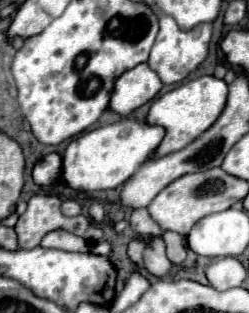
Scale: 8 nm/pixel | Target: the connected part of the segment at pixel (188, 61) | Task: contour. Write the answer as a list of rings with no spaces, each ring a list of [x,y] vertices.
[[[161,16],[159,20],[159,34],[157,40],[151,48],[151,56],[149,56],[149,68],[153,72],[157,72],[157,76],[161,78],[163,84],[177,84],[181,80],[185,80],[209,54],[209,42],[211,42],[211,24],[199,24],[193,30],[179,30],[179,26],[175,24],[175,20],[171,16]]]

